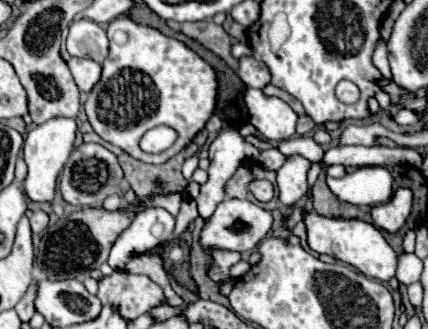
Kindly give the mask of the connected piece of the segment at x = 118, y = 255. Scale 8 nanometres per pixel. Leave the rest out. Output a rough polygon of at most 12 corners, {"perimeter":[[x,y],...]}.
{"perimeter":[[145,208],[115,240],[107,264],[125,270],[173,238],[175,218],[165,208]]}

